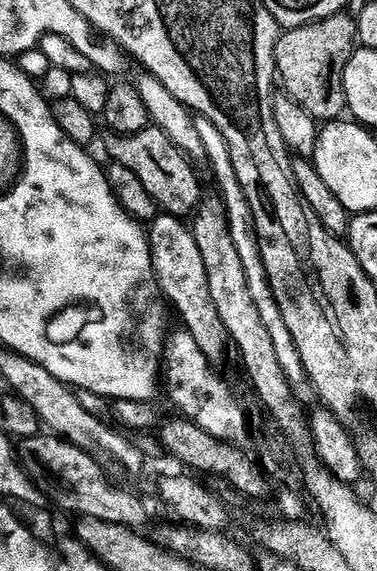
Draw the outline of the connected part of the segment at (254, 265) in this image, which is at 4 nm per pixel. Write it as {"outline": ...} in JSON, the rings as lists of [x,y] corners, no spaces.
{"outline":[[[201,113],[193,116],[194,126],[198,129],[199,138],[206,149],[208,156],[207,168],[216,176],[216,185],[220,188],[220,197],[224,200],[222,212],[228,221],[230,239],[234,239],[234,247],[238,251],[238,260],[246,271],[246,287],[250,290],[250,295],[254,298],[254,307],[258,307],[258,316],[262,318],[262,324],[266,326],[266,331],[270,331],[270,340],[274,343],[274,355],[278,355],[278,363],[282,367],[282,375],[290,383],[292,393],[301,403],[317,400],[314,387],[302,367],[302,359],[298,355],[298,347],[294,347],[294,339],[290,339],[290,330],[286,328],[286,323],[282,320],[282,311],[278,311],[278,303],[274,299],[274,291],[270,287],[270,279],[266,275],[266,267],[262,263],[262,255],[258,247],[256,238],[256,228],[254,227],[254,215],[250,211],[250,203],[242,191],[242,183],[238,183],[238,175],[234,175],[234,163],[230,163],[230,151],[226,139],[222,139],[222,131],[206,119],[206,115]]]}

